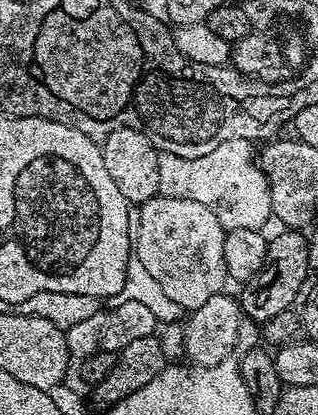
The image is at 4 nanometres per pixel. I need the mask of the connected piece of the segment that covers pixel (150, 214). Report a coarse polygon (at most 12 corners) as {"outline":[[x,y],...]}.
{"outline":[[194,199],[138,207],[135,260],[182,311],[229,280],[224,224]]}

